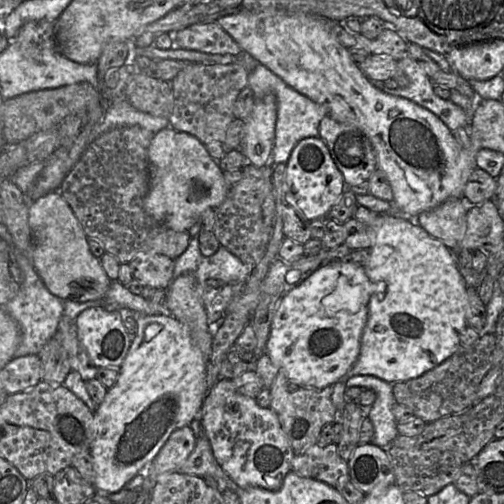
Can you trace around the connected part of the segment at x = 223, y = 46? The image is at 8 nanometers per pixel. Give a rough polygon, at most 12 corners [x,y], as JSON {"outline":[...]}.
{"outline":[[217,22],[175,32],[180,49],[241,56],[243,50]]}

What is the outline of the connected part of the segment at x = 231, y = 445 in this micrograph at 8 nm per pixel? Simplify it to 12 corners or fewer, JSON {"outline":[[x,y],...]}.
{"outline":[[220,379],[199,418],[236,484],[281,488],[295,452],[271,408]]}

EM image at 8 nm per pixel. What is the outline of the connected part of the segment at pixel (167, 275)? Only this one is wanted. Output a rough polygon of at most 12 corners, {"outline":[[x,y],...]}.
{"outline":[[139,252],[128,262],[143,286],[167,289],[175,260]]}

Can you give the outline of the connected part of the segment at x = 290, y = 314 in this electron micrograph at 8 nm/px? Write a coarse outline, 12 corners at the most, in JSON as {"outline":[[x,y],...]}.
{"outline":[[321,265],[282,296],[266,353],[299,387],[359,357],[374,283]]}

